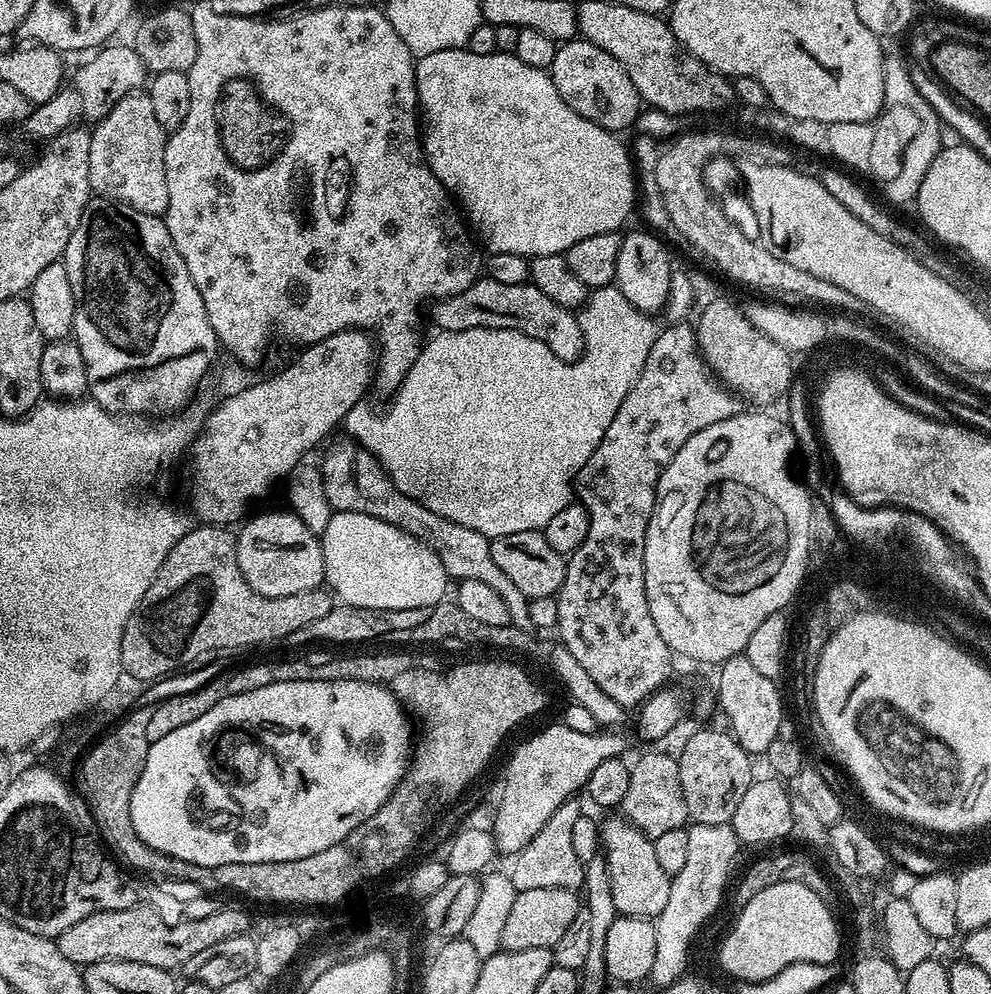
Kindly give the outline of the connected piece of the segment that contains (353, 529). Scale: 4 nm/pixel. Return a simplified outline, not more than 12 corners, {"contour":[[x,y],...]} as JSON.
{"contour":[[370,514],[320,536],[340,604],[431,610],[449,574],[430,546]]}

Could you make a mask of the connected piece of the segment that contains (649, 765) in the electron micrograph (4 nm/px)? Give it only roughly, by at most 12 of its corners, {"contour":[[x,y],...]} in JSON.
{"contour":[[678,759],[631,765],[622,815],[655,838],[689,823]]}

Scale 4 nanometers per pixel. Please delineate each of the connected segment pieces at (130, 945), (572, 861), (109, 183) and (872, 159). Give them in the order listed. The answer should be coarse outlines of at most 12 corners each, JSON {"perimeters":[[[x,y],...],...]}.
{"perimeters":[[[152,907],[90,914],[55,937],[77,966],[176,970],[248,931],[247,914],[167,925]],[[563,803],[510,867],[517,892],[579,889],[584,864],[571,829],[582,814]],[[143,91],[91,129],[97,197],[163,217],[166,129]],[[884,62],[884,109],[826,128],[843,167],[915,201],[942,147],[909,65]]]}

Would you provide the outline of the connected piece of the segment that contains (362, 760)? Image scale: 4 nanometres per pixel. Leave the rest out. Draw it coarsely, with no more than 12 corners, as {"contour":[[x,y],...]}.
{"contour":[[370,680],[274,682],[150,744],[154,851],[341,844],[414,748]]}

